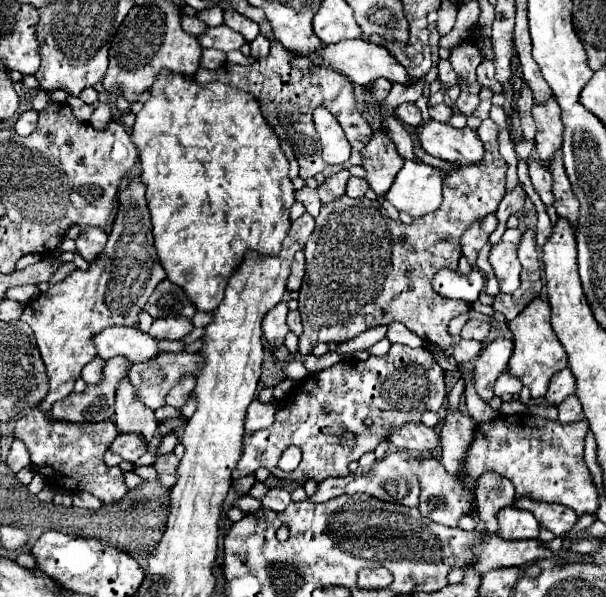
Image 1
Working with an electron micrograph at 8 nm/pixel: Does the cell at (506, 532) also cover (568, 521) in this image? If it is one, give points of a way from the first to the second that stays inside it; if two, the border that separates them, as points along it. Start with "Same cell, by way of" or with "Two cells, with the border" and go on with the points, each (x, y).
Two cells, with the border (514, 505), (516, 508), (521, 508), (522, 510), (527, 510), (528, 512), (531, 512), (541, 527)

